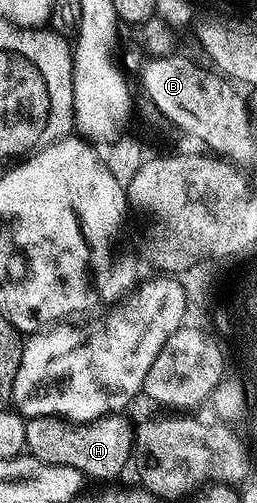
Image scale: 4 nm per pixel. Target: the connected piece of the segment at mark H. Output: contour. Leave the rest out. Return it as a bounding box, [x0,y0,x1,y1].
[26,414,134,482]

